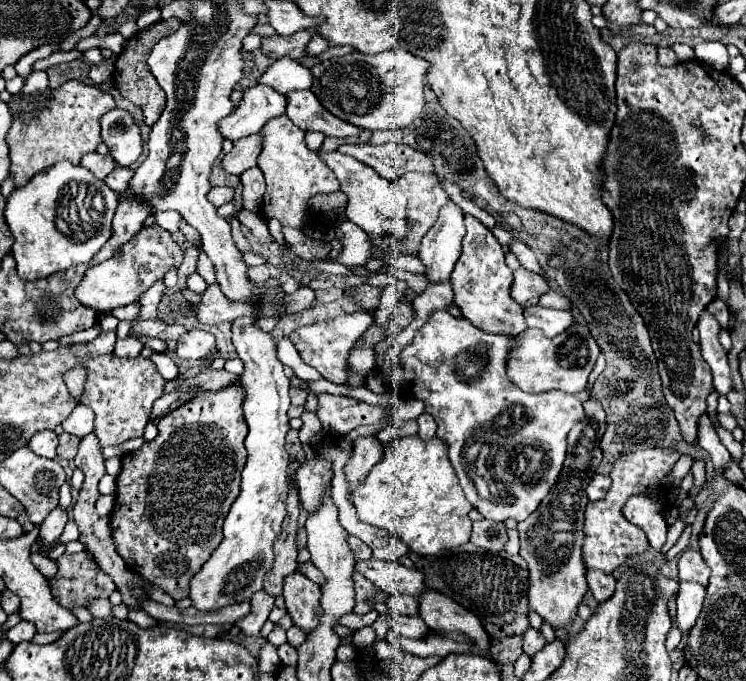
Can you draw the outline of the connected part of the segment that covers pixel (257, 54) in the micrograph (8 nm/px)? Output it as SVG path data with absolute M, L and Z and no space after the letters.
M261 48L254 51L252 55L255 66L261 73L264 73L266 69L274 63L273 59L266 57L266 55L262 53Z

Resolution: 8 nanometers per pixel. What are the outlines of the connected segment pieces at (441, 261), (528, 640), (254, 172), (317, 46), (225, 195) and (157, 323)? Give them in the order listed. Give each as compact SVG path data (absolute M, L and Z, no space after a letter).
M456 203L442 207L438 221L422 237L418 259L424 265L424 277L428 283L444 283L450 279L450 271L460 255L460 241L464 231L464 213Z
M530 627L530 629L526 631L526 635L524 635L524 653L532 657L532 655L536 655L544 645L546 645L546 641L544 641L542 633Z
M260 167L248 169L240 175L240 181L244 185L244 209L250 211L258 211L262 205L262 195L264 195L264 173L260 171Z
M314 35L314 37L310 39L308 47L306 47L306 55L308 55L308 57L316 57L318 53L322 53L322 51L326 51L326 49L328 49L328 41L326 41L324 37L320 37L320 35Z
M214 187L210 191L210 195L208 195L208 199L214 203L214 207L220 207L220 205L232 201L232 197L234 197L234 189L232 187Z
M148 319L148 321L138 321L134 325L134 333L146 335L146 337L158 337L166 329L166 323L162 319Z

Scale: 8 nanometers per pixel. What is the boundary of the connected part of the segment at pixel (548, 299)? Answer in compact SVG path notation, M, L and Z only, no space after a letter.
M554 291L542 295L540 297L540 305L542 307L550 307L550 309L570 309L568 307L568 299L562 297L562 295L558 295L558 293L554 293Z

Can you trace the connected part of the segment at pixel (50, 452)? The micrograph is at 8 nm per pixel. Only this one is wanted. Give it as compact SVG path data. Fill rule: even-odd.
M38 431L28 447L40 455L40 457L46 457L46 459L56 459L56 447L58 447L58 435L54 431Z

